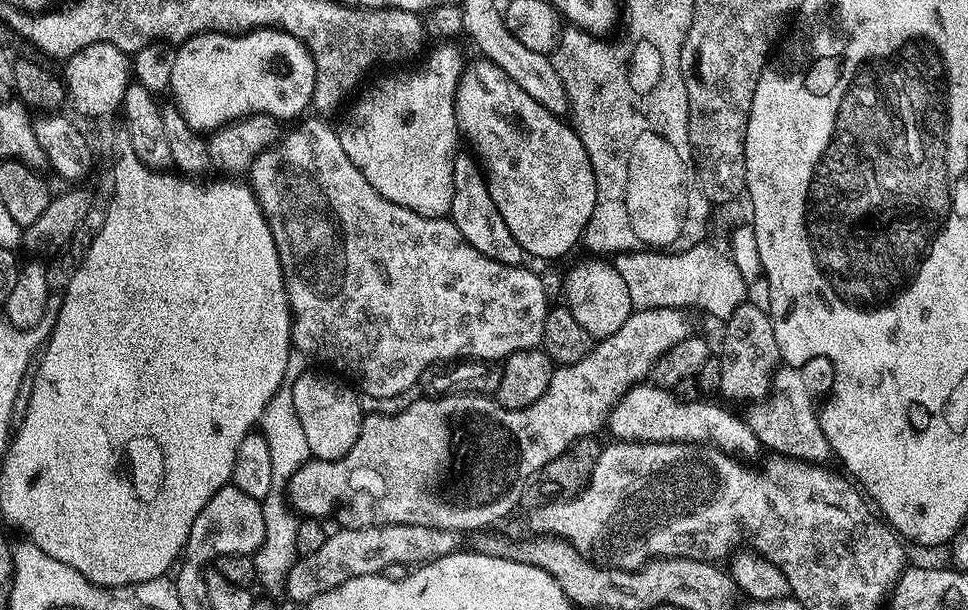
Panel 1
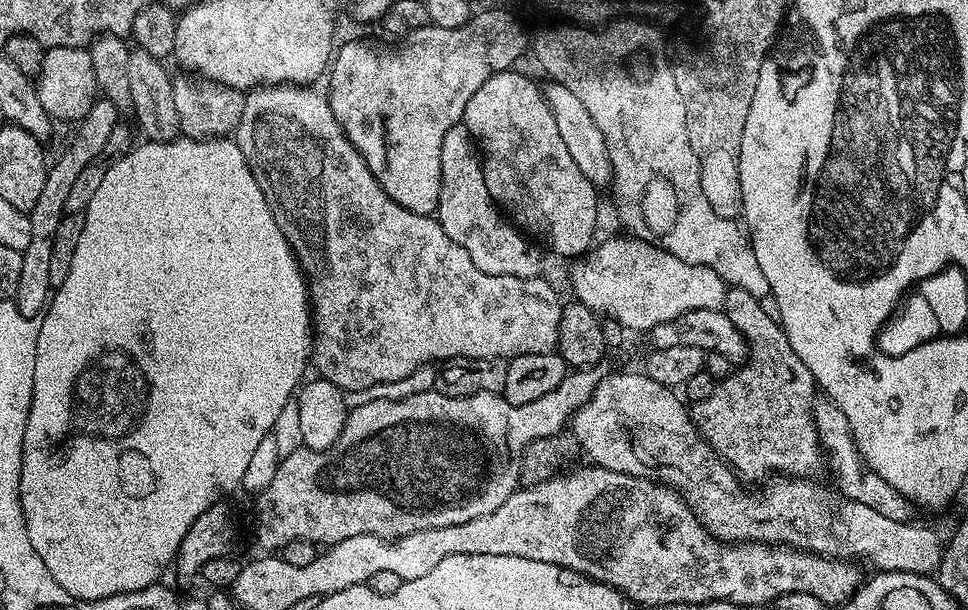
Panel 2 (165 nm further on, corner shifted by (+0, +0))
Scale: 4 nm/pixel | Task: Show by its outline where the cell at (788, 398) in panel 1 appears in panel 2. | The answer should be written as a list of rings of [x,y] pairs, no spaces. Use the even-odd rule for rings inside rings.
[[[822,399],[813,405],[813,416],[815,426],[819,432],[820,444],[826,455],[826,460],[830,462],[833,472],[837,475],[839,495],[846,497],[850,501],[861,502],[864,506],[869,506],[872,510],[877,510],[883,517],[894,518],[897,522],[909,522],[913,519],[914,505],[907,500],[890,482],[883,481],[878,474],[874,474],[863,463],[860,454],[853,440],[846,414],[841,408],[829,399]]]

